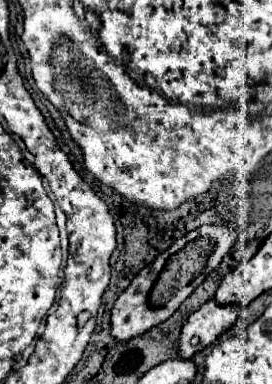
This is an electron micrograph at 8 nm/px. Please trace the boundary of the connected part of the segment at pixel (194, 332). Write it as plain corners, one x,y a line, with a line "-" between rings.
208,300
188,316
180,334
180,358
192,358
210,346
238,318
238,306

